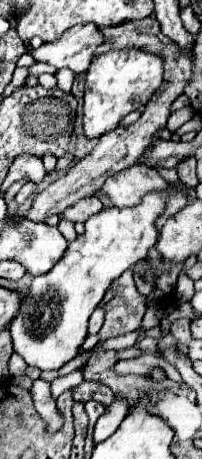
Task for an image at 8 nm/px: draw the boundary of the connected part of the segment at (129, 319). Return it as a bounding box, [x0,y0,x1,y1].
[98,272,146,338]

